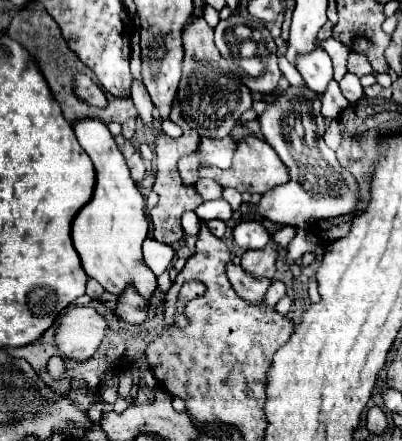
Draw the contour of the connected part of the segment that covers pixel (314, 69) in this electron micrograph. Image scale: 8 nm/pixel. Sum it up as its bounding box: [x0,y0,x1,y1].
[295,48,333,94]

